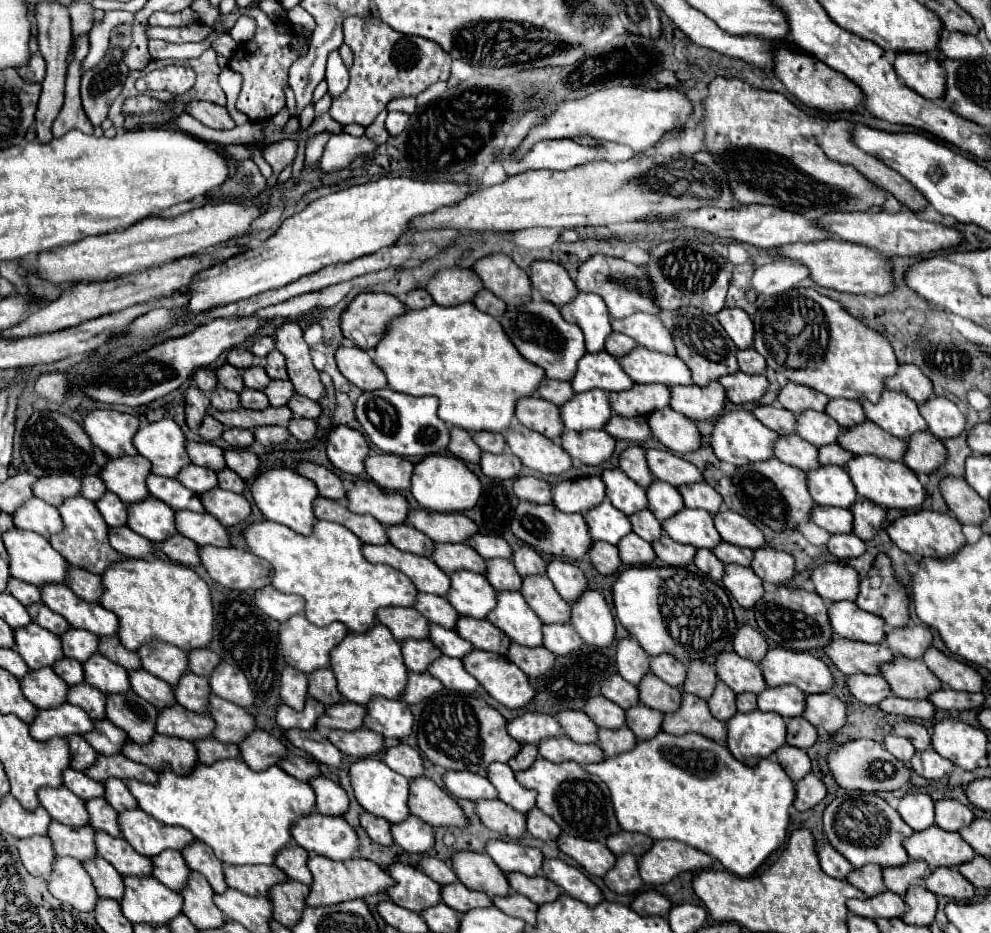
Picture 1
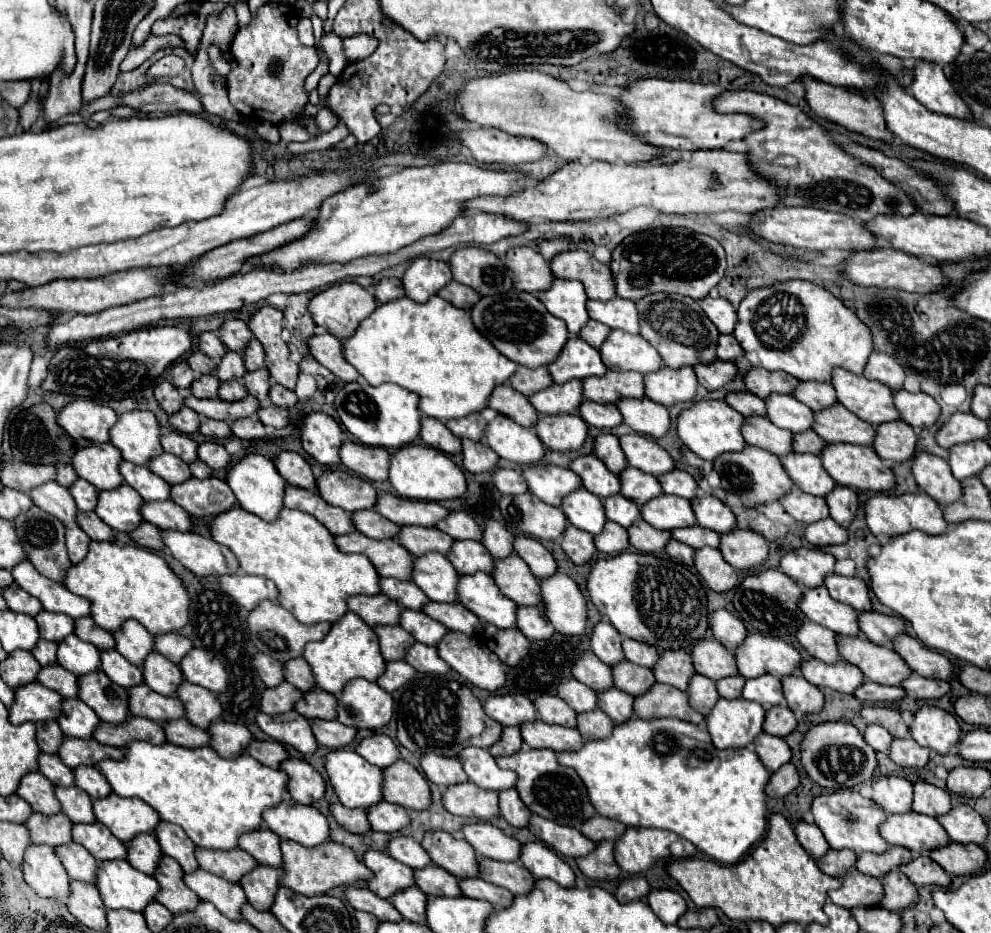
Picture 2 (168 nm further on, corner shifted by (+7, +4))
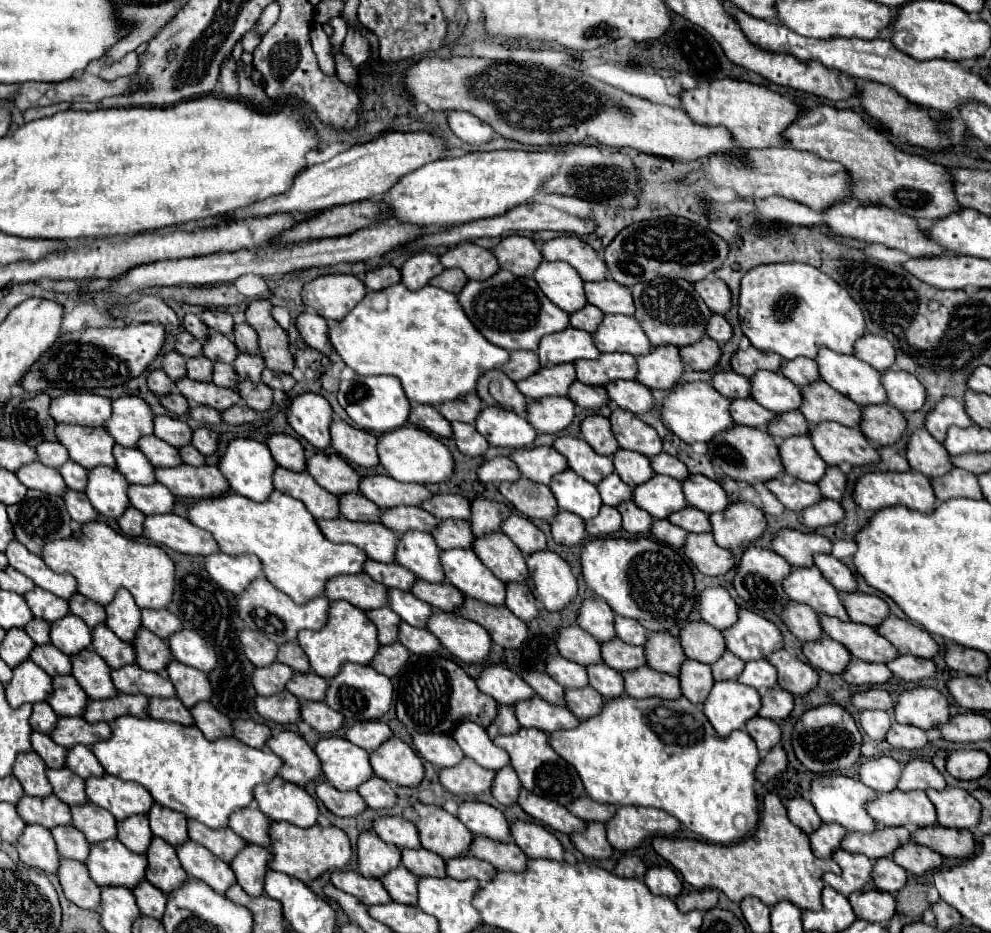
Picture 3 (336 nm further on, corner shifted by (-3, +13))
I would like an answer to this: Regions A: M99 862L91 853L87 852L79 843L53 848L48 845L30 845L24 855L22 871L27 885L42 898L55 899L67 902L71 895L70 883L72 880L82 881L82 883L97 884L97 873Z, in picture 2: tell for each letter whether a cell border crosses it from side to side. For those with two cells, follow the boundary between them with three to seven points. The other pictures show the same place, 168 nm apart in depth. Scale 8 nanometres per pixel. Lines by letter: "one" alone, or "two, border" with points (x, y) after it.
A: two, border (55, 848), (54, 852), (66, 873), (72, 879)

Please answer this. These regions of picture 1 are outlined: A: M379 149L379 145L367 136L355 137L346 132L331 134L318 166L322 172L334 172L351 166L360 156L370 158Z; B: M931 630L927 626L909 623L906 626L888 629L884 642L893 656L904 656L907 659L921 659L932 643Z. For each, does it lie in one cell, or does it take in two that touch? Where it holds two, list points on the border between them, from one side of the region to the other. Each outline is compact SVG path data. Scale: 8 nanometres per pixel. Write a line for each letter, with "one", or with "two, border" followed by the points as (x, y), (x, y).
A: one
B: one

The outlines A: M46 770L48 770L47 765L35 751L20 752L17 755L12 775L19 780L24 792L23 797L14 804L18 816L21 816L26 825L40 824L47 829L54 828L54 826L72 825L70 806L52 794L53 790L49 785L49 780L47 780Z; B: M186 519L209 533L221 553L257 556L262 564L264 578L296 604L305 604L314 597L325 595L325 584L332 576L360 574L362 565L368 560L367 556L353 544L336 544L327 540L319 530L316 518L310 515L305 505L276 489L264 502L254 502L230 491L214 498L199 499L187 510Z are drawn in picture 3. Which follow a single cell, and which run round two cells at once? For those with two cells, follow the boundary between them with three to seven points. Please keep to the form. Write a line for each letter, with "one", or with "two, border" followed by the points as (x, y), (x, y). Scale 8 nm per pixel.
A: two, border (51, 794), (43, 797), (24, 795)
B: one

